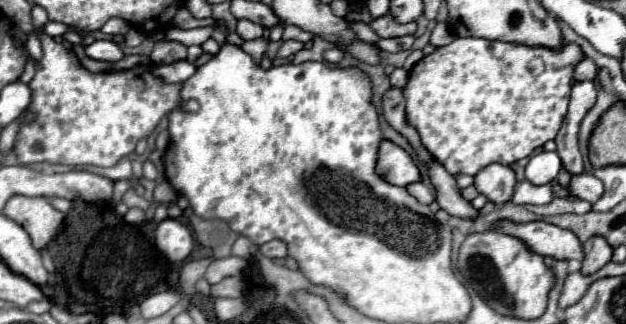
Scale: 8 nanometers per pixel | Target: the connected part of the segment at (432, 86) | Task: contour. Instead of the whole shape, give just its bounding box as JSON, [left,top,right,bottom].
[404,37,586,175]

